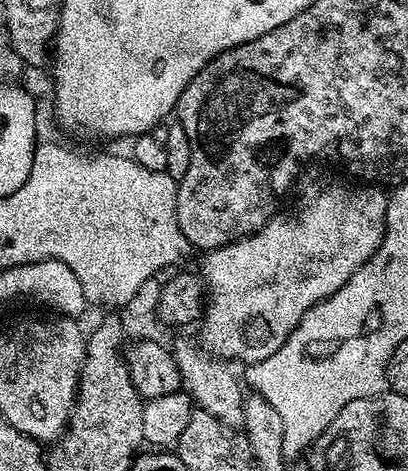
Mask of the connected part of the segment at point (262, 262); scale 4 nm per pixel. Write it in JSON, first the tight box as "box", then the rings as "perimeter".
{"box":[201,182,389,364],"perimeter":[[[315,182],[304,188],[295,210],[288,214],[276,213],[255,234],[206,251],[204,258],[207,259],[201,269],[205,287],[201,342],[210,353],[224,360],[236,358],[242,364],[260,362],[273,356],[273,352],[277,352],[277,348],[281,348],[299,326],[309,308],[333,296],[359,268],[371,261],[387,231],[389,198],[386,193],[382,194],[384,191],[378,185],[355,185],[359,186],[338,186],[335,182],[322,186]]]}

